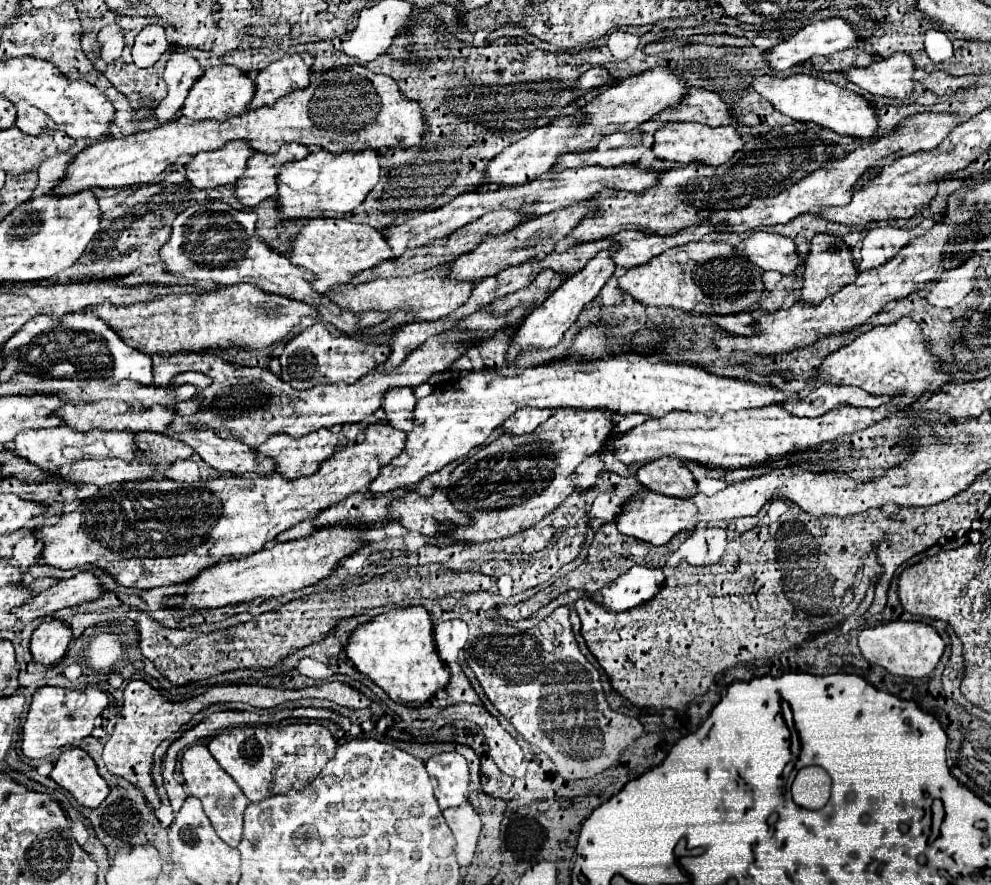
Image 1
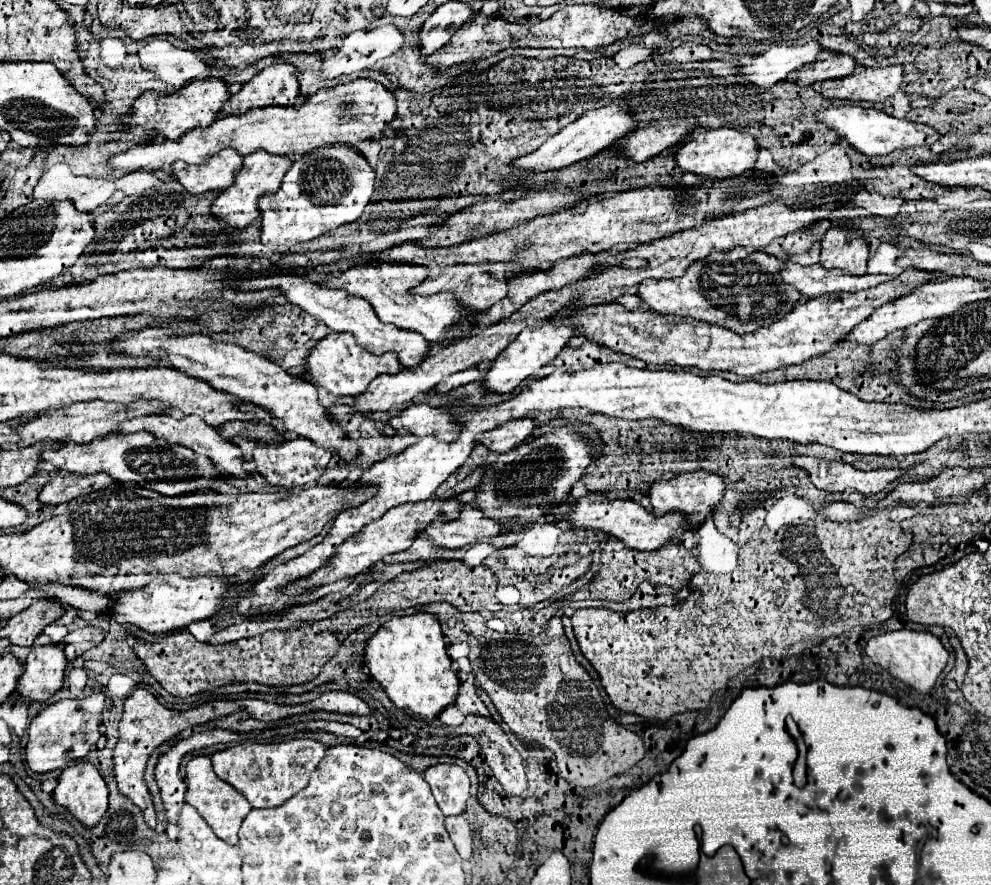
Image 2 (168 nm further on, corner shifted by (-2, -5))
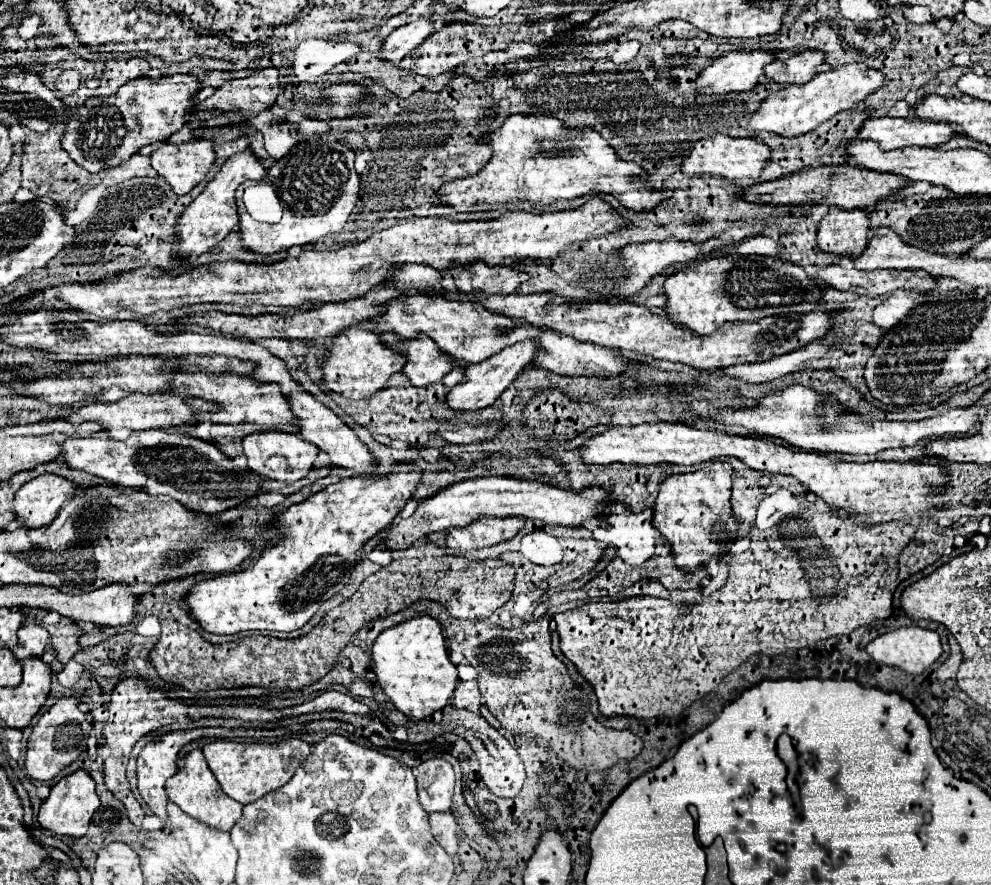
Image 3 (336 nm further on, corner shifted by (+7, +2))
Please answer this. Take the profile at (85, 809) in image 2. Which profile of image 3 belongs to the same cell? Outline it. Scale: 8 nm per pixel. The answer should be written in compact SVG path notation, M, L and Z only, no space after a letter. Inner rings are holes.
M76 769L74 773L62 777L50 791L48 799L42 801L40 805L40 813L38 813L38 823L56 833L56 835L68 835L68 837L80 837L88 831L90 819L94 815L94 811L98 809L100 801L94 789L94 779L90 777L90 773L86 769Z

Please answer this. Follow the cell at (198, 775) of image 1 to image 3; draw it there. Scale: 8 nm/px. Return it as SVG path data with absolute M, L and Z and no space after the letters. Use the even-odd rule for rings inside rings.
M200 749L192 751L186 755L186 765L166 781L166 793L170 797L172 803L176 803L184 813L188 813L190 817L194 817L196 821L220 829L220 831L230 831L234 827L234 823L240 819L242 815L242 803L230 799L220 783L216 781L216 777L212 775L212 771L206 765L206 759L202 755Z

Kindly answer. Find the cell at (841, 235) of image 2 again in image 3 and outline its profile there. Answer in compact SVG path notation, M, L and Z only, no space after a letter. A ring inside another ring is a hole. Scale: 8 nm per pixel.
M830 207L818 225L818 245L824 253L858 257L868 245L870 221L864 209Z

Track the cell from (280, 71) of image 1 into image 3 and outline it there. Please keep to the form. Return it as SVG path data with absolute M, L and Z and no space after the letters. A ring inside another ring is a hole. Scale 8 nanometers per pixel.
M266 67L256 69L244 79L226 81L212 97L196 105L196 111L216 109L216 111L240 111L242 115L256 115L270 109L276 103L280 91L278 69Z

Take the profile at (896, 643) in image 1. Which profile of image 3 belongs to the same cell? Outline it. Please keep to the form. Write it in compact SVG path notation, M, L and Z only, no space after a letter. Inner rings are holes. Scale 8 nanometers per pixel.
M914 625L876 637L866 645L866 653L876 663L898 667L908 675L920 675L942 655L942 645L936 631Z

